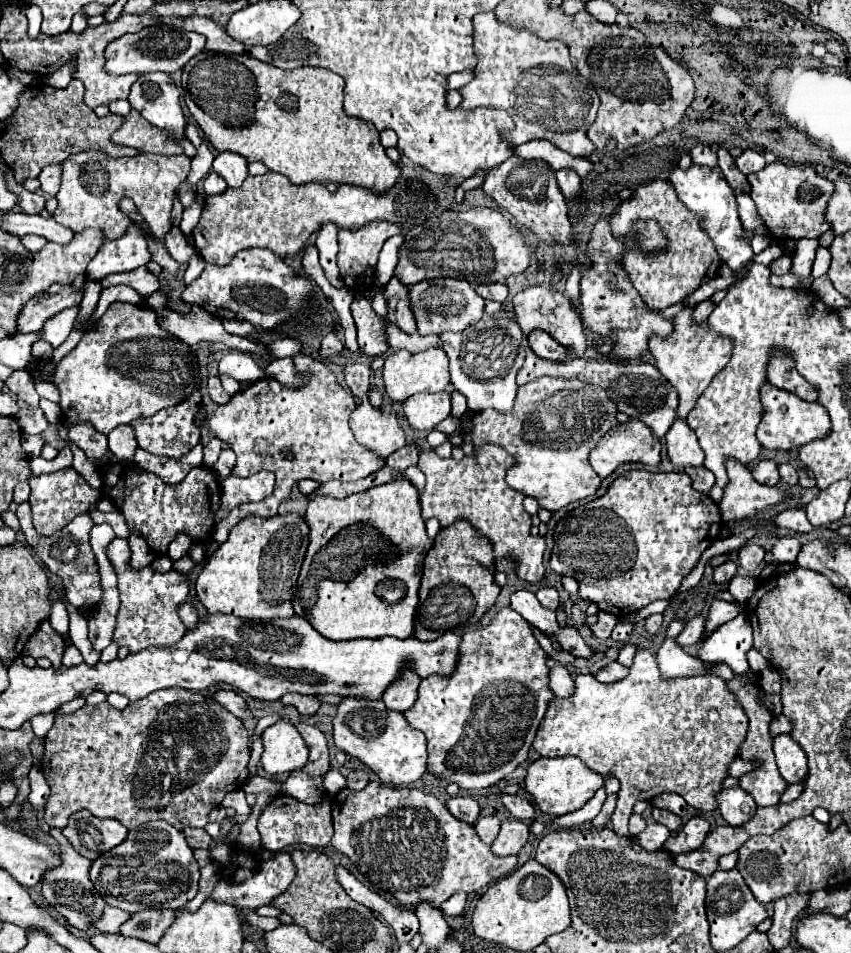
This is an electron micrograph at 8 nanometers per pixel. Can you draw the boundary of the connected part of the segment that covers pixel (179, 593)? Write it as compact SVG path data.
M114 538L106 556L118 574L118 590L120 590L120 610L114 632L114 642L120 646L128 646L130 652L144 650L146 646L172 646L186 632L184 622L178 616L178 606L186 602L190 594L190 578L178 570L156 572L152 566L134 570L130 568L130 546L124 538Z

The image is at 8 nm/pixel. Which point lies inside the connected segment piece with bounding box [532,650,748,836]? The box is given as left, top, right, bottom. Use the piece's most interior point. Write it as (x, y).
(655, 735)

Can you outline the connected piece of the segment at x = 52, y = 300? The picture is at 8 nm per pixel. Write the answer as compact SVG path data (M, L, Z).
M56 284L44 292L38 292L22 306L16 320L16 330L22 334L42 330L44 322L50 320L54 314L58 314L64 308L78 306L82 300L82 292L84 292L84 286L76 288L72 284L68 286Z

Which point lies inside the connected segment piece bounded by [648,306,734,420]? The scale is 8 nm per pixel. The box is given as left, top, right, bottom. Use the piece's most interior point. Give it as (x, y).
(692, 355)

